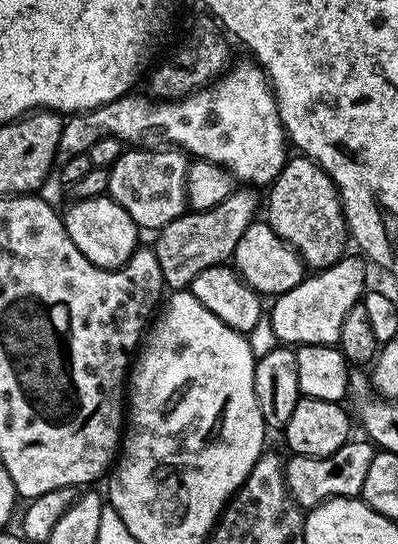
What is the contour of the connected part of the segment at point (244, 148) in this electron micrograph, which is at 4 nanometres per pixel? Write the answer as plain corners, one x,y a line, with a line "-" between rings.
246,58
242,64
234,63
220,78
213,81
207,88
201,88
199,91
194,92
192,96
185,97
184,100
163,100
160,98
150,98
145,96
133,96
134,94
126,94
121,96
115,102
107,102
103,106
93,108
90,112
75,112
72,113
65,120
63,126
63,134
59,134
59,146
57,147
56,159
64,162
67,158
72,156
83,156
88,153
91,146
104,136
114,136
115,139
124,142
129,146
140,146
143,148
152,148
154,146
172,146
181,149
182,152
188,154
190,157
198,160
210,160
216,164
220,164
222,168
226,168
230,174
233,175
234,181
240,182
245,186
264,186
272,185
273,181
277,179
277,175
281,173
281,168
285,165
287,159
287,137
285,134
285,127
279,118
279,110
277,109
277,99
273,96
273,90
269,82
269,77
265,75
261,65
254,62
252,59

